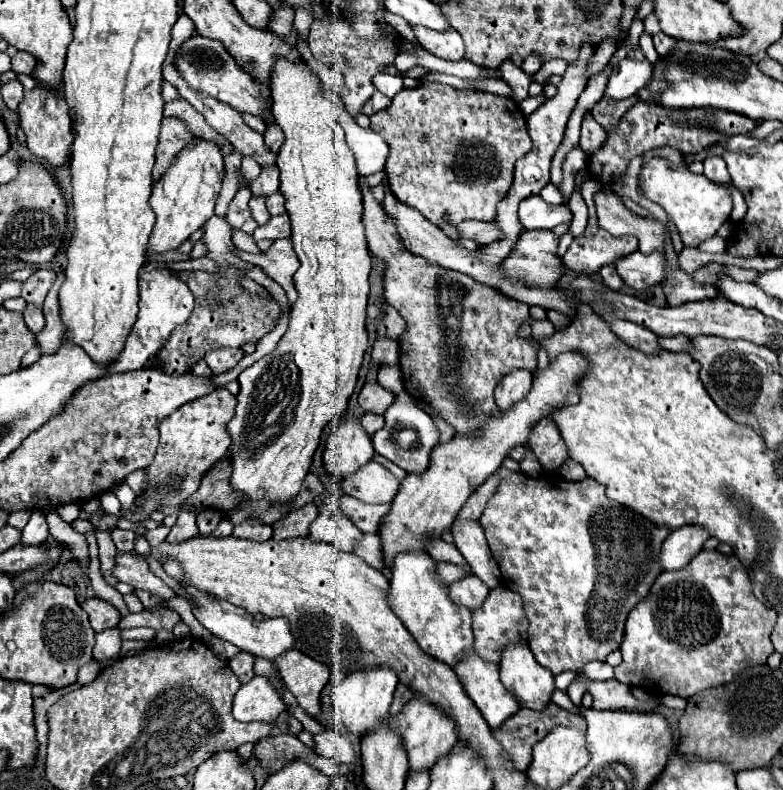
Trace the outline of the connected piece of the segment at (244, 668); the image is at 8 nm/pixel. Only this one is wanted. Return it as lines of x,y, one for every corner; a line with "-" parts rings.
237,653
231,661
229,661
229,667
233,669
233,673
239,677
241,683
247,683
253,679
253,655
251,653

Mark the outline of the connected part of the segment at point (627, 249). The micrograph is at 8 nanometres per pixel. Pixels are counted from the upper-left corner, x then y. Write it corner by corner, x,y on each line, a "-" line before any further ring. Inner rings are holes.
587,179
587,181
583,183
583,189
581,189
581,191
583,191
583,199
585,199
585,203
587,203
587,207
589,207
589,223
587,223
585,233
583,233
581,237
575,237
575,239
573,239
569,251
567,251
565,257
563,257
565,267
569,267
569,269
575,271
575,273
593,275
593,273
597,273
597,271
601,269
601,265
613,263
617,257
637,251
637,239
635,239
635,237
613,237
613,235
605,233
605,229
601,229
601,225
597,223
597,213
595,213
593,195
599,191
599,187
601,187
601,185
599,185
597,181

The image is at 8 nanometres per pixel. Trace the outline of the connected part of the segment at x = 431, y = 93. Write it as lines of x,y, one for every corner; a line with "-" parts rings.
421,83
415,89
401,89
387,109
371,115
371,129
389,145
385,173
391,193
403,205
419,209
427,221
439,227
441,223
459,225
469,219
495,221
497,205
511,189
515,161
531,149
525,115
515,99
485,91
455,89
443,83

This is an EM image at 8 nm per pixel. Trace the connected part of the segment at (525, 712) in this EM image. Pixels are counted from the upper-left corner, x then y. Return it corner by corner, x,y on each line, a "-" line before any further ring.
549,703
545,709
541,711
533,711
533,709
525,709
521,707
515,715
511,715
501,727
493,729
493,737
499,741
499,745
503,747
503,751
509,755
509,761
513,763
513,769
518,771
525,771
532,761
532,749
533,745
543,739
553,727
557,725
565,725
565,727
577,727
581,731
585,731
585,719
581,715
575,715
575,713
569,713
561,707
557,707
555,703

